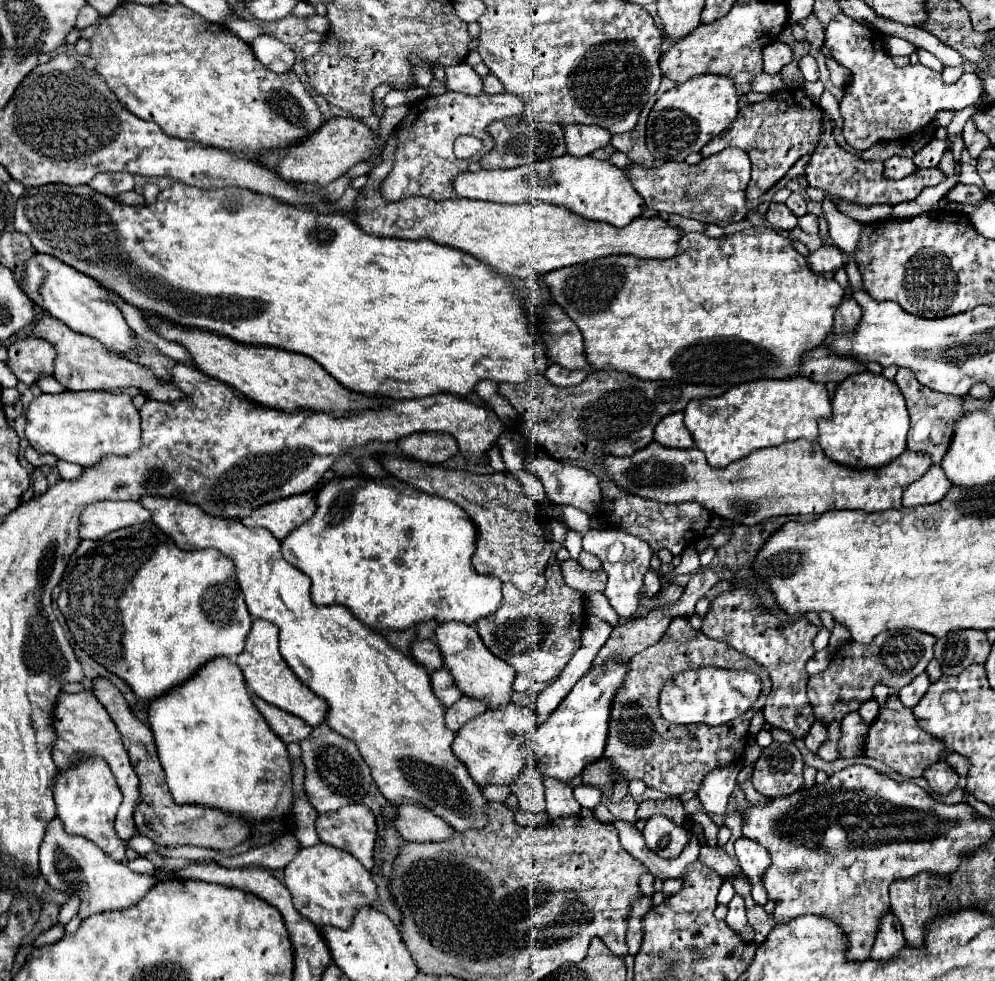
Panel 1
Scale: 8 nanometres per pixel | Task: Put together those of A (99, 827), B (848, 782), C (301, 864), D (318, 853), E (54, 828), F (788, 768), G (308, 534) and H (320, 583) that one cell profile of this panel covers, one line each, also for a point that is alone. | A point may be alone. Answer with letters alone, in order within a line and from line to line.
A
B
C D
E
F
G H

